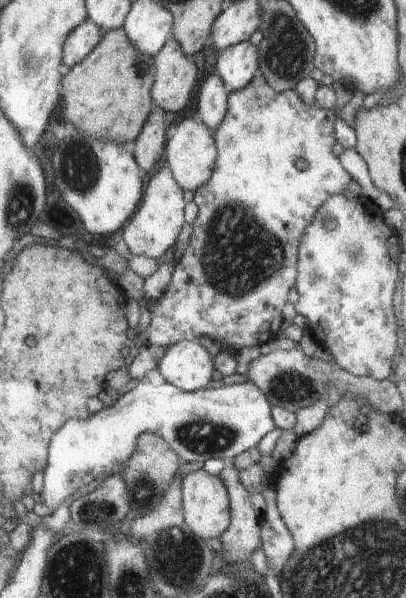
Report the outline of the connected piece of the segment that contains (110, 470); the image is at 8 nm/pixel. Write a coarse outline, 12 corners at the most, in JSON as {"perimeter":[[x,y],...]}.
{"perimeter":[[139,380],[48,449],[50,510],[120,474],[141,433],[180,463],[276,429],[257,385]]}

